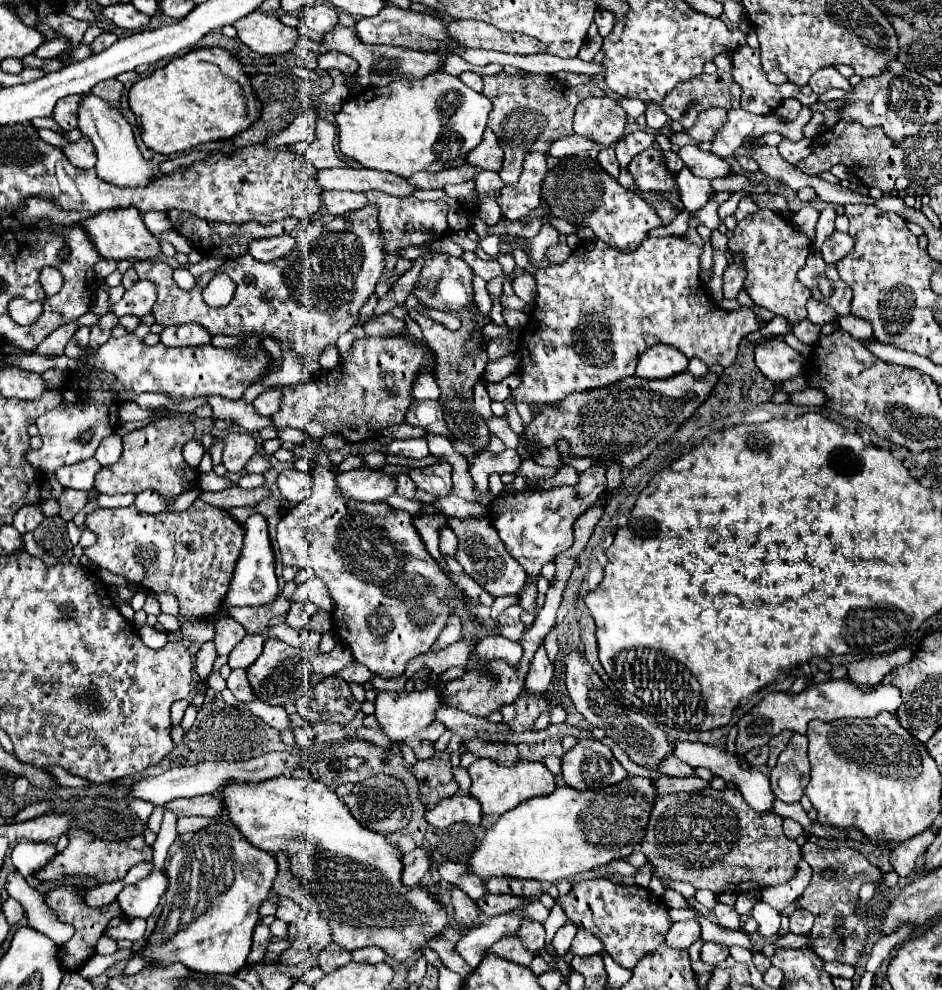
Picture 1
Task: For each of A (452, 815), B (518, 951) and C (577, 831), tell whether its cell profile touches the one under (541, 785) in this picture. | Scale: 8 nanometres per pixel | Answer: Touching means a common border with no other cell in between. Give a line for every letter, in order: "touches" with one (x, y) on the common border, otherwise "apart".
A: touches (478, 802)
B: apart
C: touches (528, 799)

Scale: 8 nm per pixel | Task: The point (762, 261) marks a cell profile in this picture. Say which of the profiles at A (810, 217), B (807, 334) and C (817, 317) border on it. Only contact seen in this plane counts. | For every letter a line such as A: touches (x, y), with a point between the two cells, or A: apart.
A: touches (799, 229)
B: touches (798, 323)
C: touches (806, 306)

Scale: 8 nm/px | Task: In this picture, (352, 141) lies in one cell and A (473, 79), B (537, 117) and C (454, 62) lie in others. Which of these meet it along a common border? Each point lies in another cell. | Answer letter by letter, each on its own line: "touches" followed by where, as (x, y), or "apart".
A: touches (467, 85)
B: touches (491, 106)
C: touches (448, 73)

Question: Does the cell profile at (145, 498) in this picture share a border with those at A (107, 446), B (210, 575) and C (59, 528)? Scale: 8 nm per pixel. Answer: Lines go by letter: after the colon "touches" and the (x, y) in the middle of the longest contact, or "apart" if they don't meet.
A: apart
B: touches (147, 512)
C: apart

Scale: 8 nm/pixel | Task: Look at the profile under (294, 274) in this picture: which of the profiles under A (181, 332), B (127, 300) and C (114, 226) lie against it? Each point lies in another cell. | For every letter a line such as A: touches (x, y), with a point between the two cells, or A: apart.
A: touches (192, 322)
B: touches (155, 289)
C: touches (146, 259)

